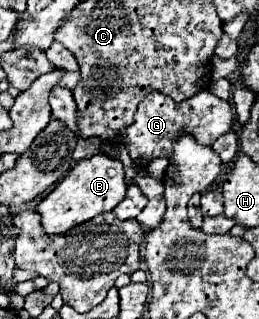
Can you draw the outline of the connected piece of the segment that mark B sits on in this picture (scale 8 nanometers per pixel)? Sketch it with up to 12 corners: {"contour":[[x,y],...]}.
{"contour":[[118,158],[80,160],[38,204],[44,232],[64,234],[126,194]]}

